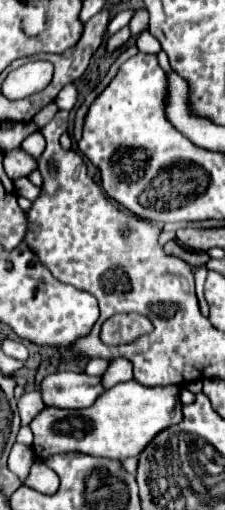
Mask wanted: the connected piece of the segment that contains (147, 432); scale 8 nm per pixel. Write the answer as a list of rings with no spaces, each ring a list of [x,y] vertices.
[[[135,380],[121,382],[105,390],[95,404],[81,410],[61,410],[61,408],[43,408],[33,422],[33,450],[39,460],[59,452],[83,452],[97,458],[125,460],[129,456],[139,456],[141,450],[167,426],[173,426],[181,420],[179,408],[179,388],[145,388]]]

